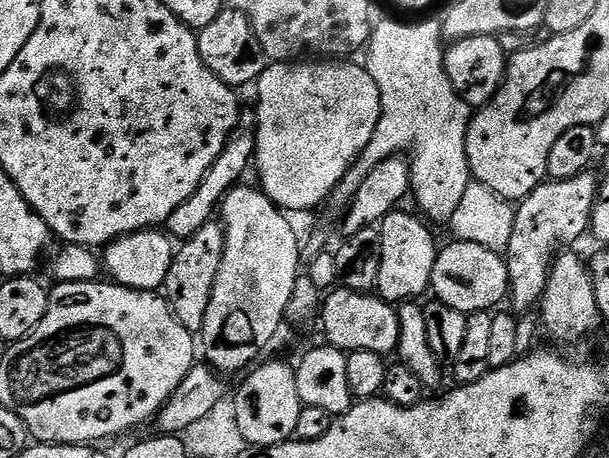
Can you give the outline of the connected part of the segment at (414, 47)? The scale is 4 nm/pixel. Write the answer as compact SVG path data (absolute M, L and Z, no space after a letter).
M435 16L426 22L413 23L381 22L378 26L376 23L364 54L363 65L371 80L375 80L381 97L379 124L375 136L371 136L371 144L363 148L357 162L333 190L332 197L342 204L352 202L355 192L359 192L359 184L367 180L367 172L375 164L407 155L411 198L417 201L416 209L430 223L449 224L471 181L467 160L471 107L455 92L447 76L441 18Z

